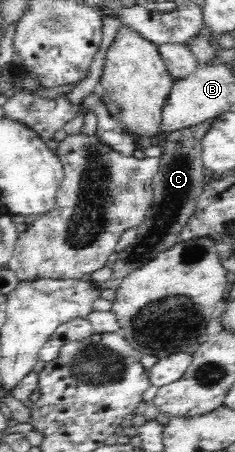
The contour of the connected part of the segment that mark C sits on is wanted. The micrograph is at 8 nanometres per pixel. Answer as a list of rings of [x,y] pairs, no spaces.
[[[219,116],[207,119],[201,124],[169,133],[158,140],[163,154],[159,157],[160,166],[153,178],[154,205],[147,213],[145,222],[137,227],[137,237],[126,248],[118,252],[114,262],[107,262],[112,274],[105,282],[99,283],[100,289],[116,288],[124,277],[143,267],[149,260],[155,259],[161,252],[170,249],[179,240],[180,231],[187,226],[191,216],[195,214],[207,173],[201,161],[203,139],[213,127]]]

